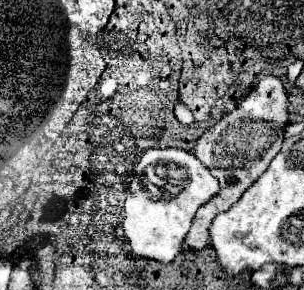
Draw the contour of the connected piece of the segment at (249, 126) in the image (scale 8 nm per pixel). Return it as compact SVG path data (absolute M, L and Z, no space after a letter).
M264 76L250 92L242 96L236 108L212 124L192 148L192 154L212 172L212 176L220 182L220 192L202 204L192 220L192 228L186 236L186 244L190 248L204 248L210 244L208 226L212 218L224 210L228 210L240 196L258 180L258 176L270 166L272 158L278 154L284 142L286 126L288 126L288 92L284 88L282 78Z

